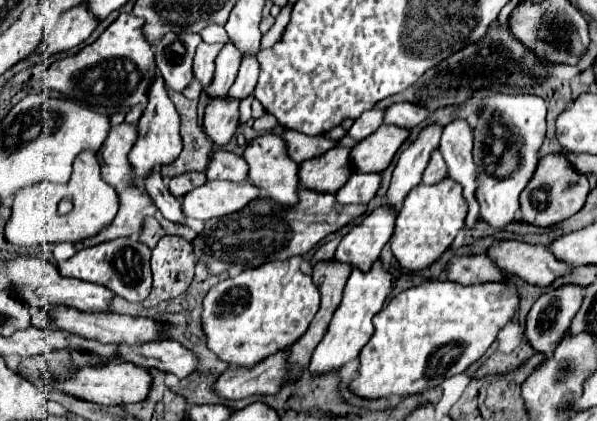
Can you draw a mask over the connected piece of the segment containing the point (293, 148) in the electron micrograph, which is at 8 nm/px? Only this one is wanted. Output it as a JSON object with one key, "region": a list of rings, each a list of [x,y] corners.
{"region":[[[285,129],[285,131],[281,133],[281,137],[283,137],[285,145],[287,145],[287,155],[289,155],[293,161],[297,161],[297,163],[301,163],[301,161],[305,161],[305,159],[311,159],[311,157],[317,157],[317,155],[321,155],[321,153],[325,153],[327,149],[331,149],[331,147],[337,145],[335,141],[325,139],[325,137],[321,137],[321,135],[311,137],[311,135],[303,135],[303,133],[299,133],[299,131],[293,131],[293,129],[291,129],[291,131]]]}

